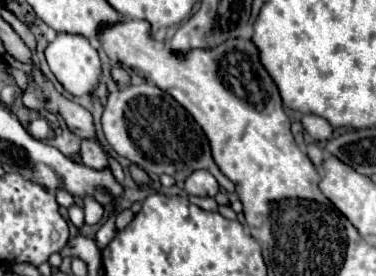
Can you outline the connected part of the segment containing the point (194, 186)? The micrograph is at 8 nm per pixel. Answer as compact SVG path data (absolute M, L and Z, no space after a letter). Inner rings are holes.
M195 170L185 180L185 190L191 196L215 196L219 192L217 180L207 170Z

